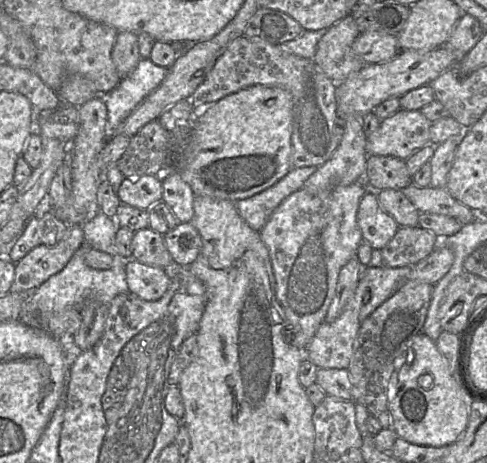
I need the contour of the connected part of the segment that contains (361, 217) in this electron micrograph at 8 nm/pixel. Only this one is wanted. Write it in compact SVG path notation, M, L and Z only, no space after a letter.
M368 190L360 200L357 223L363 241L373 249L381 250L394 237L399 225L379 204L377 191Z

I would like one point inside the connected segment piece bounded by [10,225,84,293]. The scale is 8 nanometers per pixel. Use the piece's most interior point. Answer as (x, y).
(42, 262)

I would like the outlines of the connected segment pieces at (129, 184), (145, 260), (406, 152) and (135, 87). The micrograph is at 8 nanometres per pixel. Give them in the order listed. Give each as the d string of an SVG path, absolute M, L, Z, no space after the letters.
M161 176L125 177L117 190L117 194L122 204L149 210L154 204L162 201Z
M150 227L134 233L131 250L132 259L149 266L163 269L173 262L173 258L165 245L163 235Z
M399 109L381 121L378 130L367 138L368 155L393 156L407 160L430 143L432 122L419 110Z
M141 58L136 68L107 95L100 95L107 107L110 129L118 128L130 113L164 80L169 68Z

